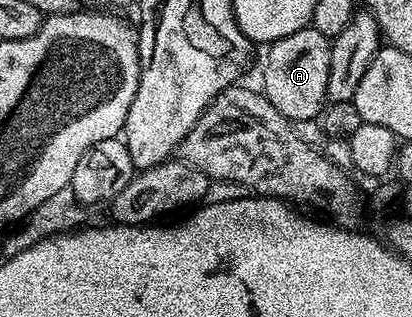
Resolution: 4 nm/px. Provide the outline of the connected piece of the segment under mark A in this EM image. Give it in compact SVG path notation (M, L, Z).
M306 26L266 49L261 91L285 119L292 122L313 120L323 112L328 103L326 83L329 81L331 43L328 36Z

